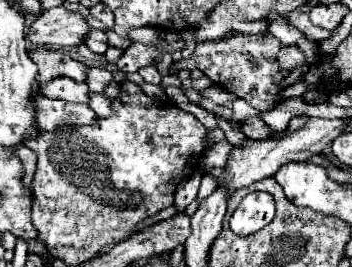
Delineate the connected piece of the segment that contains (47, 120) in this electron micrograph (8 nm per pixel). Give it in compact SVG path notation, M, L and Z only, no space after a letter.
M40 94L40 114L36 114L36 122L40 122L40 130L52 132L54 126L94 126L100 118L88 104L74 104L64 100L50 100Z

